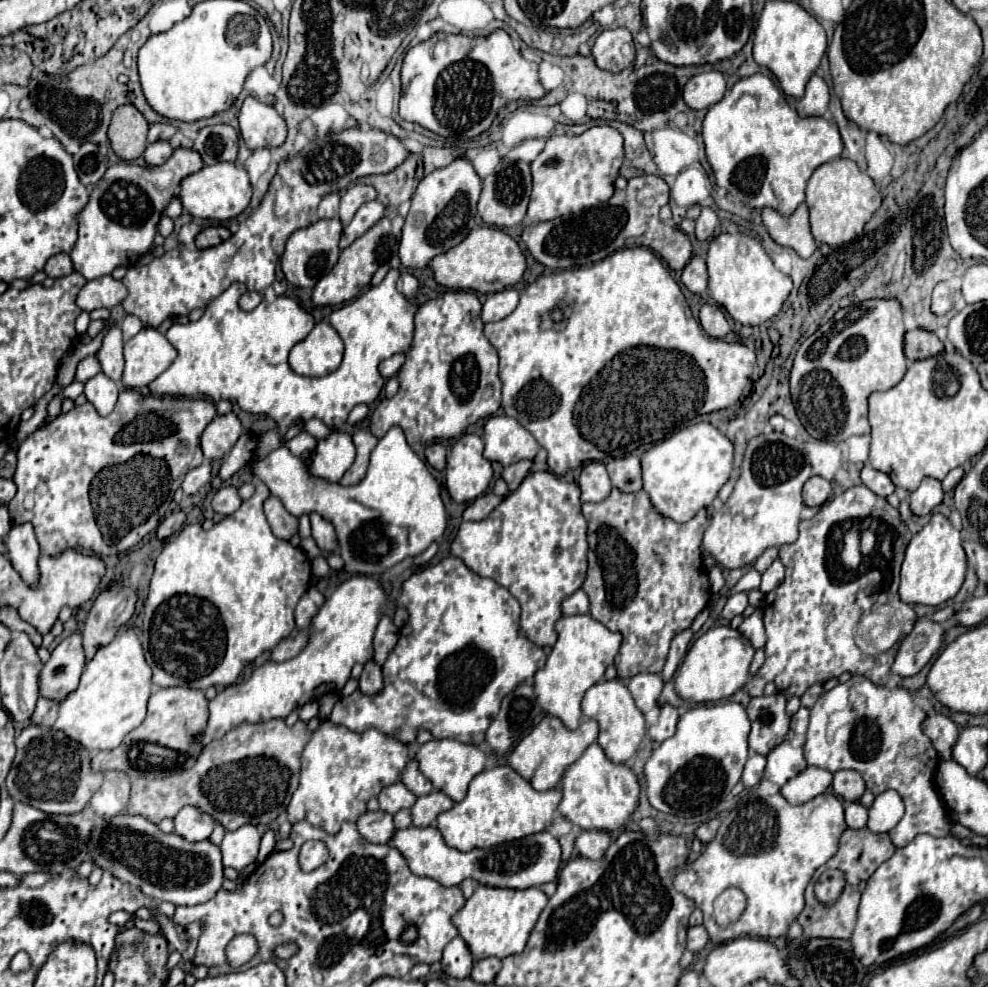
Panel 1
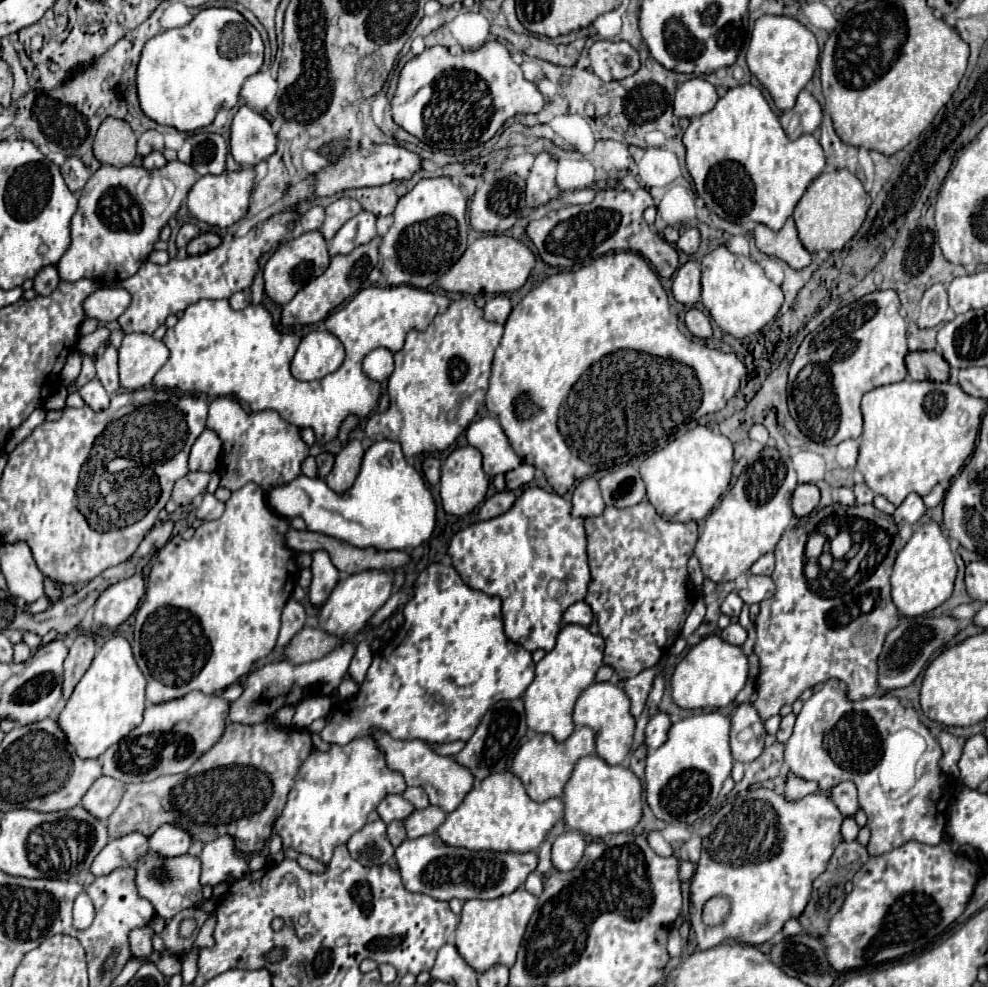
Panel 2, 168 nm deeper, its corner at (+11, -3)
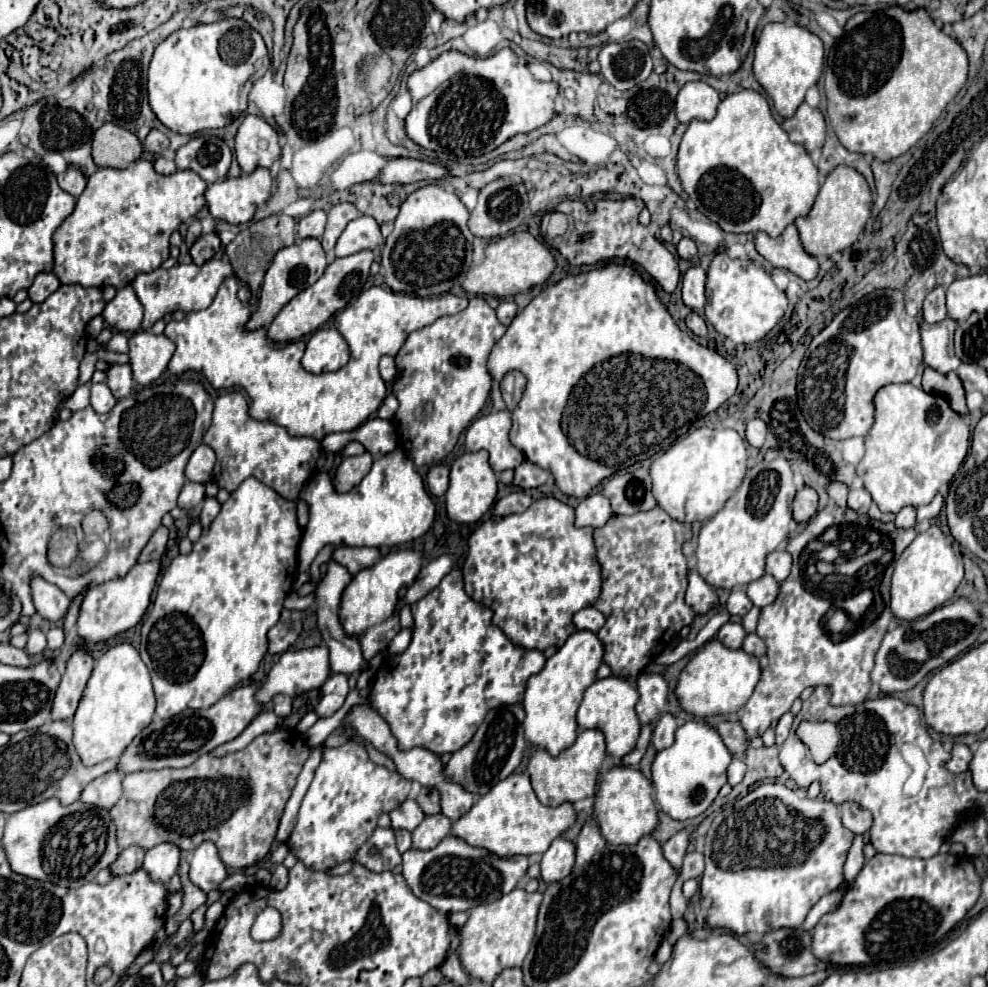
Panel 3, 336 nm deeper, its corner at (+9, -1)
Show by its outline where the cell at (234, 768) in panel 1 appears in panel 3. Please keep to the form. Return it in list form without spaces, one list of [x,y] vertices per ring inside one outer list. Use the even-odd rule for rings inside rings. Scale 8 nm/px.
[[[278,726],[274,732],[256,736],[244,750],[230,752],[222,758],[204,754],[204,758],[198,758],[184,770],[164,768],[126,774],[124,794],[110,810],[112,822],[116,824],[118,846],[128,848],[132,844],[138,844],[148,850],[160,842],[174,842],[180,850],[192,852],[204,840],[212,840],[218,846],[220,858],[228,868],[246,868],[258,864],[272,850],[278,822],[308,754],[310,746],[298,730]]]

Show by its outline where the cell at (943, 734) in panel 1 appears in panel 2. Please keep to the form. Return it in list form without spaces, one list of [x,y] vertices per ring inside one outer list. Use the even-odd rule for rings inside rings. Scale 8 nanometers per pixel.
[[[940,732],[938,742],[942,746],[942,760],[940,760],[940,768],[944,774],[948,774],[950,778],[958,778],[958,760],[962,756],[962,742],[958,738],[954,738],[948,732]]]

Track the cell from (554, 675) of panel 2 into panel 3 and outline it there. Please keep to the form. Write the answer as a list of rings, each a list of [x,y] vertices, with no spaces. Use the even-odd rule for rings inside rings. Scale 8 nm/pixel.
[[[576,630],[564,642],[562,648],[556,650],[552,658],[546,660],[544,668],[530,676],[524,694],[524,736],[538,748],[548,750],[552,756],[560,754],[564,748],[572,746],[578,734],[576,710],[582,702],[584,690],[596,682],[596,670],[602,664],[604,644],[590,630]]]

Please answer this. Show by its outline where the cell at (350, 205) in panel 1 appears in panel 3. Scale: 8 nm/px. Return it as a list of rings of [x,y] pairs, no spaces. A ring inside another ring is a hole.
[[[340,202],[340,204],[336,204],[336,206],[330,208],[330,212],[328,212],[328,224],[326,224],[326,230],[324,230],[324,236],[322,236],[324,250],[334,248],[338,236],[346,228],[346,224],[350,220],[354,220],[356,216],[360,216],[360,212],[350,202]]]

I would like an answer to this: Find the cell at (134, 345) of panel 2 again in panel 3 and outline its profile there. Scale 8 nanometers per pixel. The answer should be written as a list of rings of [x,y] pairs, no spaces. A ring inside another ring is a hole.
[[[148,330],[134,332],[134,336],[130,336],[128,340],[128,346],[132,376],[140,386],[148,386],[166,370],[176,348],[174,342],[164,334],[156,336]]]

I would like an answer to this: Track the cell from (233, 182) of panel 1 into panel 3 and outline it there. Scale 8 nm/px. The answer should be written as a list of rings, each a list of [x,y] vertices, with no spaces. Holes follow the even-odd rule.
[[[256,168],[238,178],[224,178],[208,184],[204,198],[210,214],[228,224],[250,222],[256,206],[264,204],[272,192],[272,176],[268,168]]]

